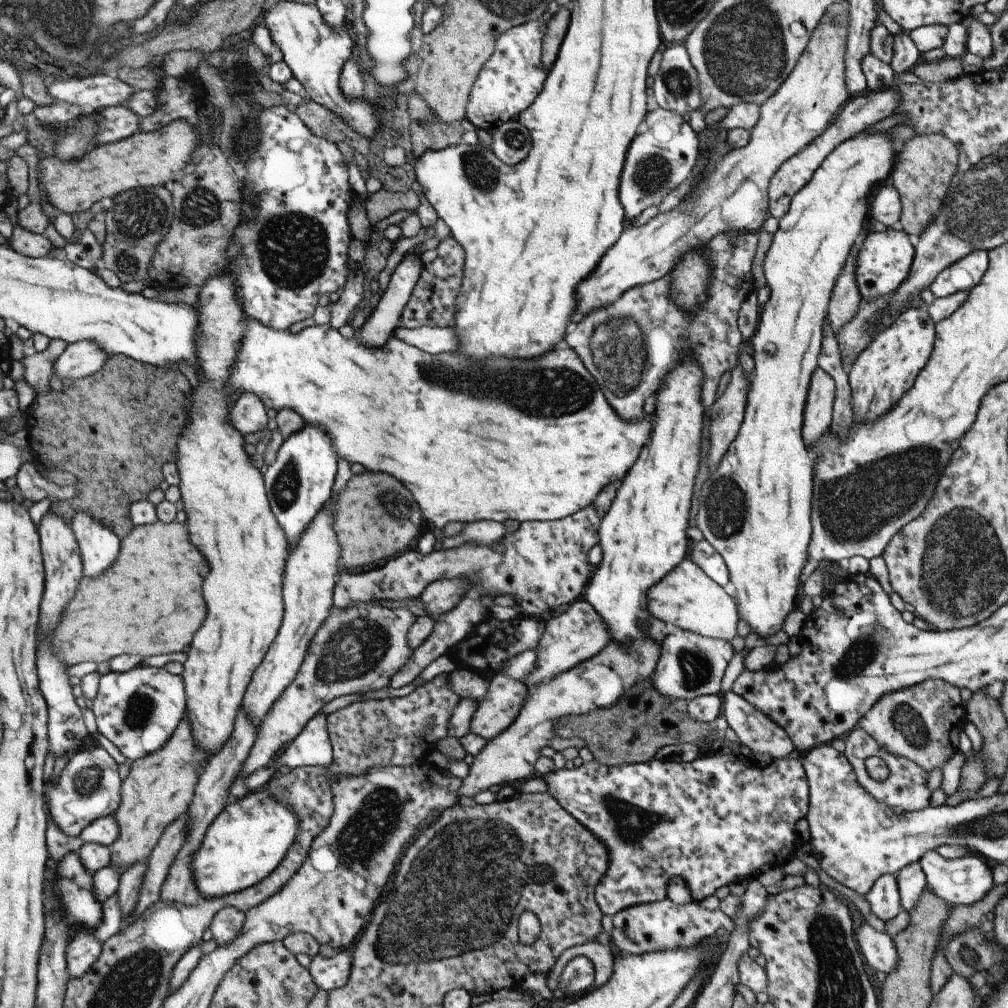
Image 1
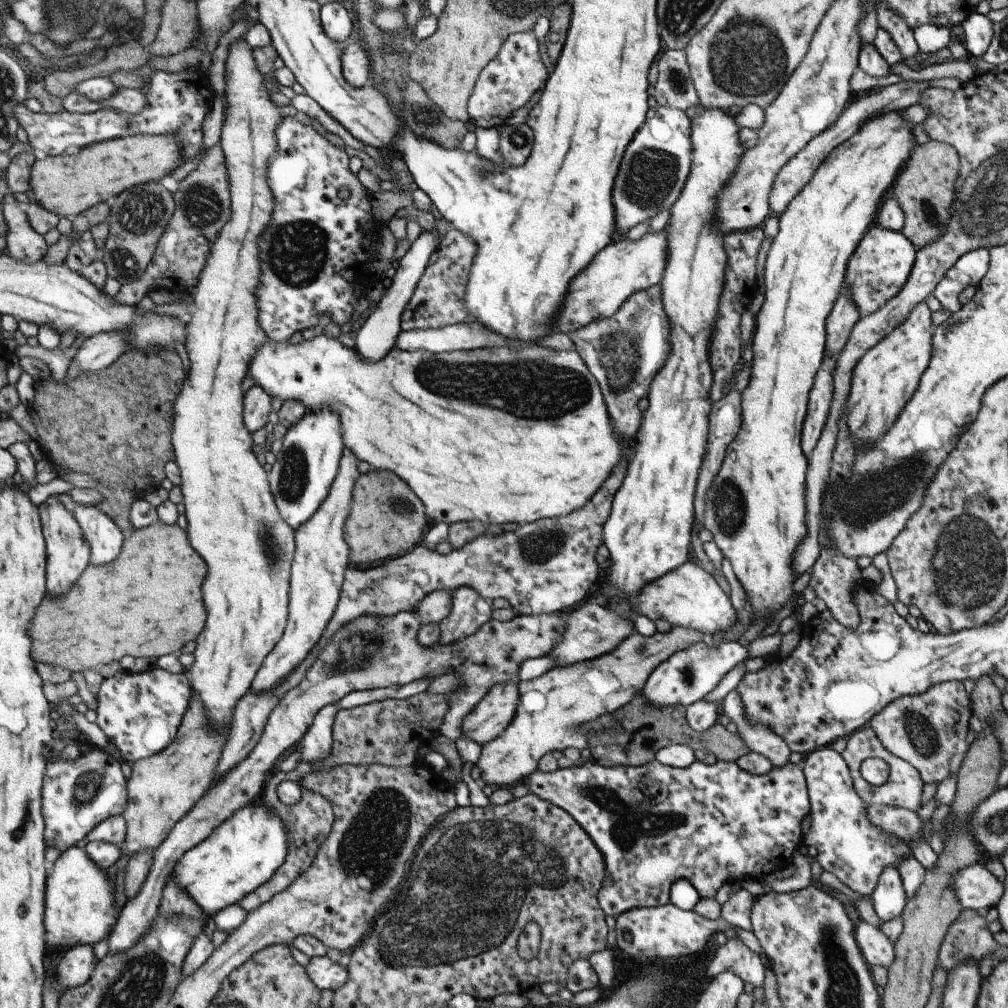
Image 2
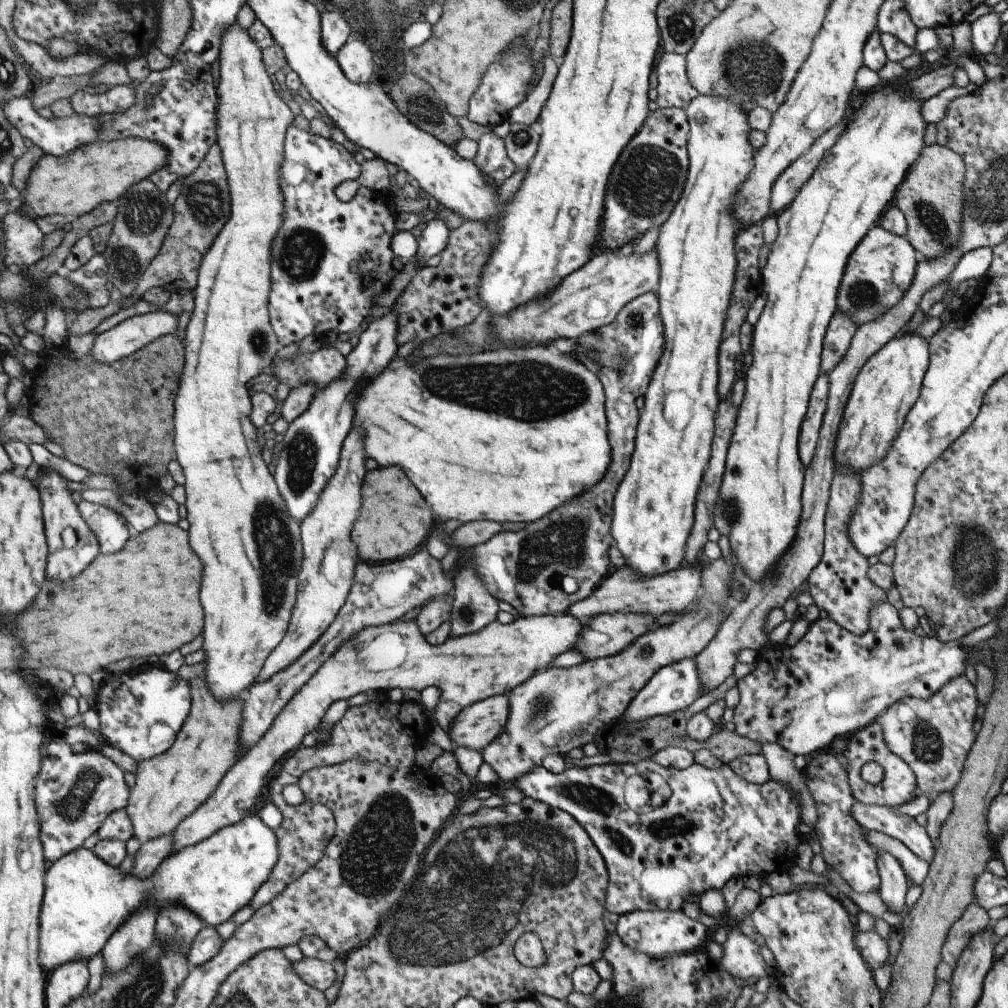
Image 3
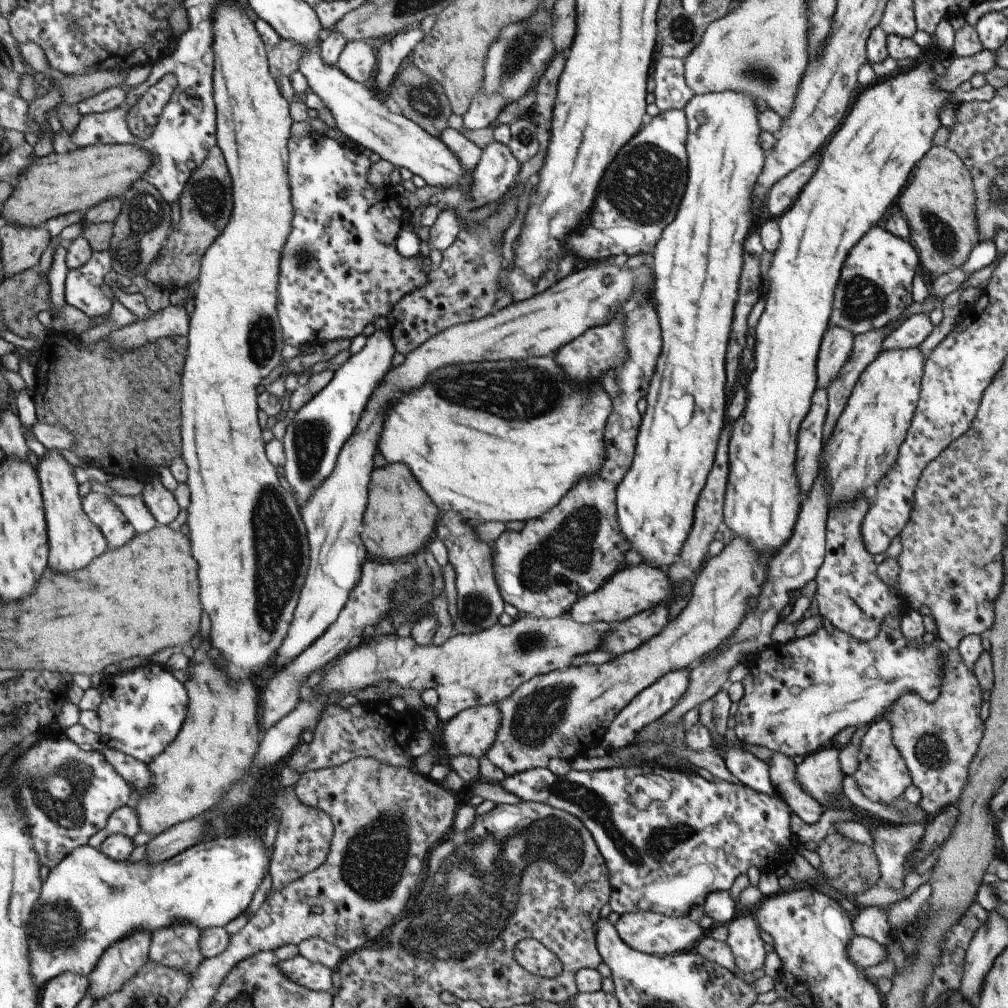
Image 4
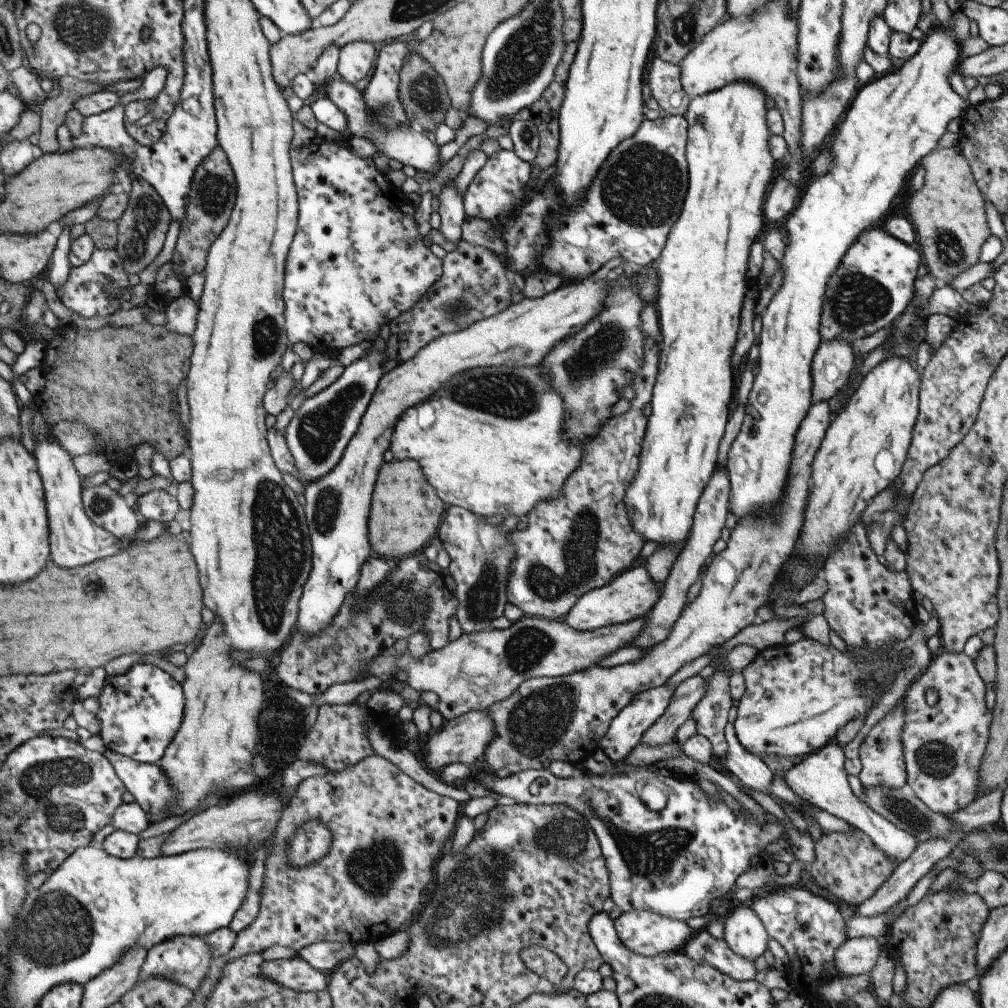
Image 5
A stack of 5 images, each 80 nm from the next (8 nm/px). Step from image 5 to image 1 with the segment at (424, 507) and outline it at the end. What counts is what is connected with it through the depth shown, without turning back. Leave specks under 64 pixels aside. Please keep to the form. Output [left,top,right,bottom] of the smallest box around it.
[333,472,419,570]

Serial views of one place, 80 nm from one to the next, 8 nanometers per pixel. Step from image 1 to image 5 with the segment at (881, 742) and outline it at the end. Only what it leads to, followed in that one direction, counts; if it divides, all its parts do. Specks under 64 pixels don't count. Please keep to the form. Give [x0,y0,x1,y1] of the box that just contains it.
[900,650,992,814]

